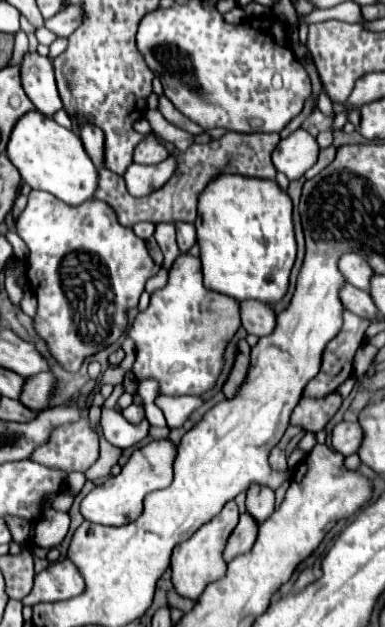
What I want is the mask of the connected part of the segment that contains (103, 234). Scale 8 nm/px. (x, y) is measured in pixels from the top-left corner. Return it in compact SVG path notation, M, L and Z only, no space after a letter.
M31 191L29 203L17 217L17 233L29 247L27 287L39 301L35 331L47 341L51 355L67 369L79 371L85 357L115 343L127 327L127 311L137 307L145 281L159 271L147 245L133 229L117 221L115 211L101 199L91 199L79 207L69 207L47 191Z

